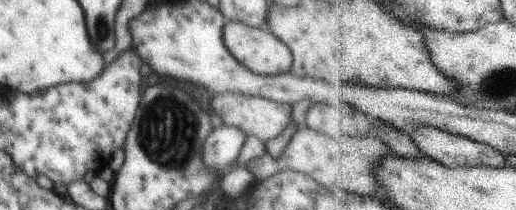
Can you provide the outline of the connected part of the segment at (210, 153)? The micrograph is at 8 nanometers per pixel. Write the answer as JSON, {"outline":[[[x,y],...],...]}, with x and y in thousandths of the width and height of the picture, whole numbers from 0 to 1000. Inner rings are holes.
{"outline":[[[421,605],[409,624],[397,686],[390,700],[390,729],[397,729],[397,776],[405,795],[424,805],[448,800],[455,790],[463,724],[475,681],[477,643],[463,605]],[[397,700],[397,710],[393,710]]]}

